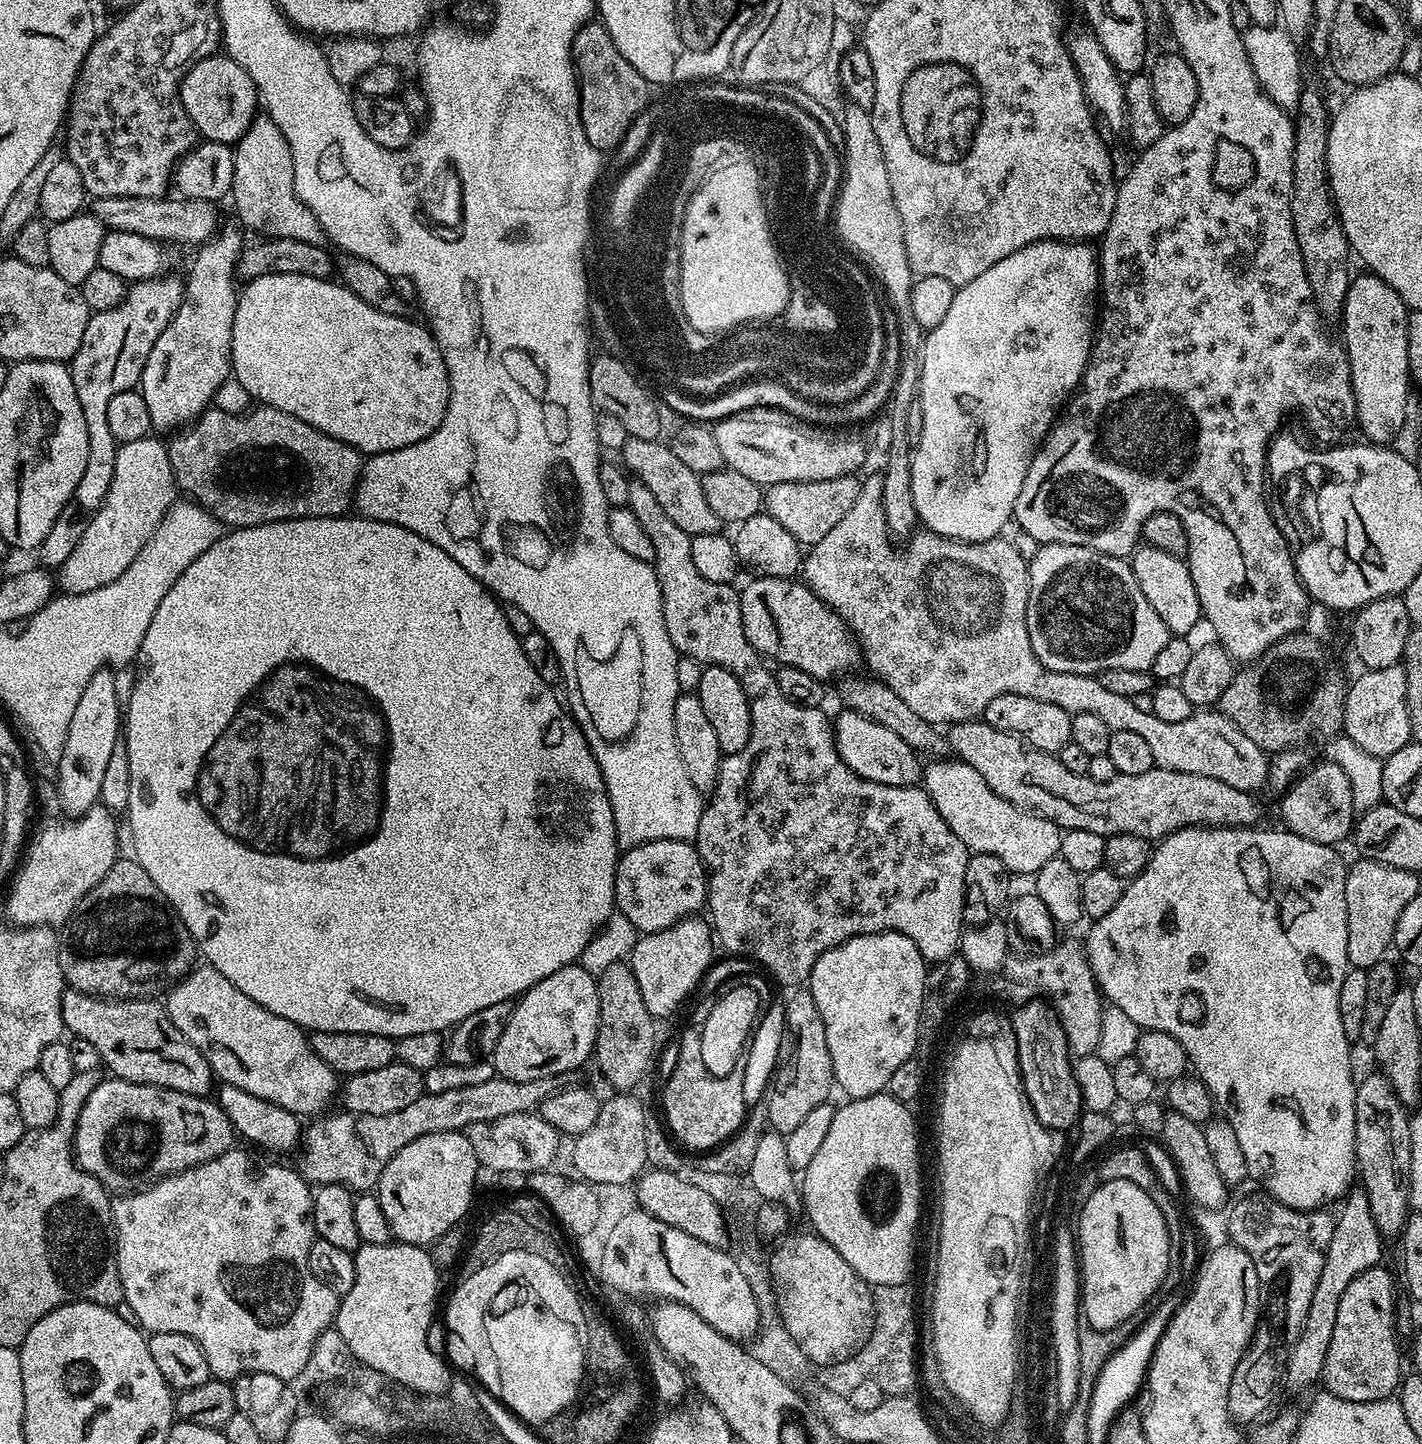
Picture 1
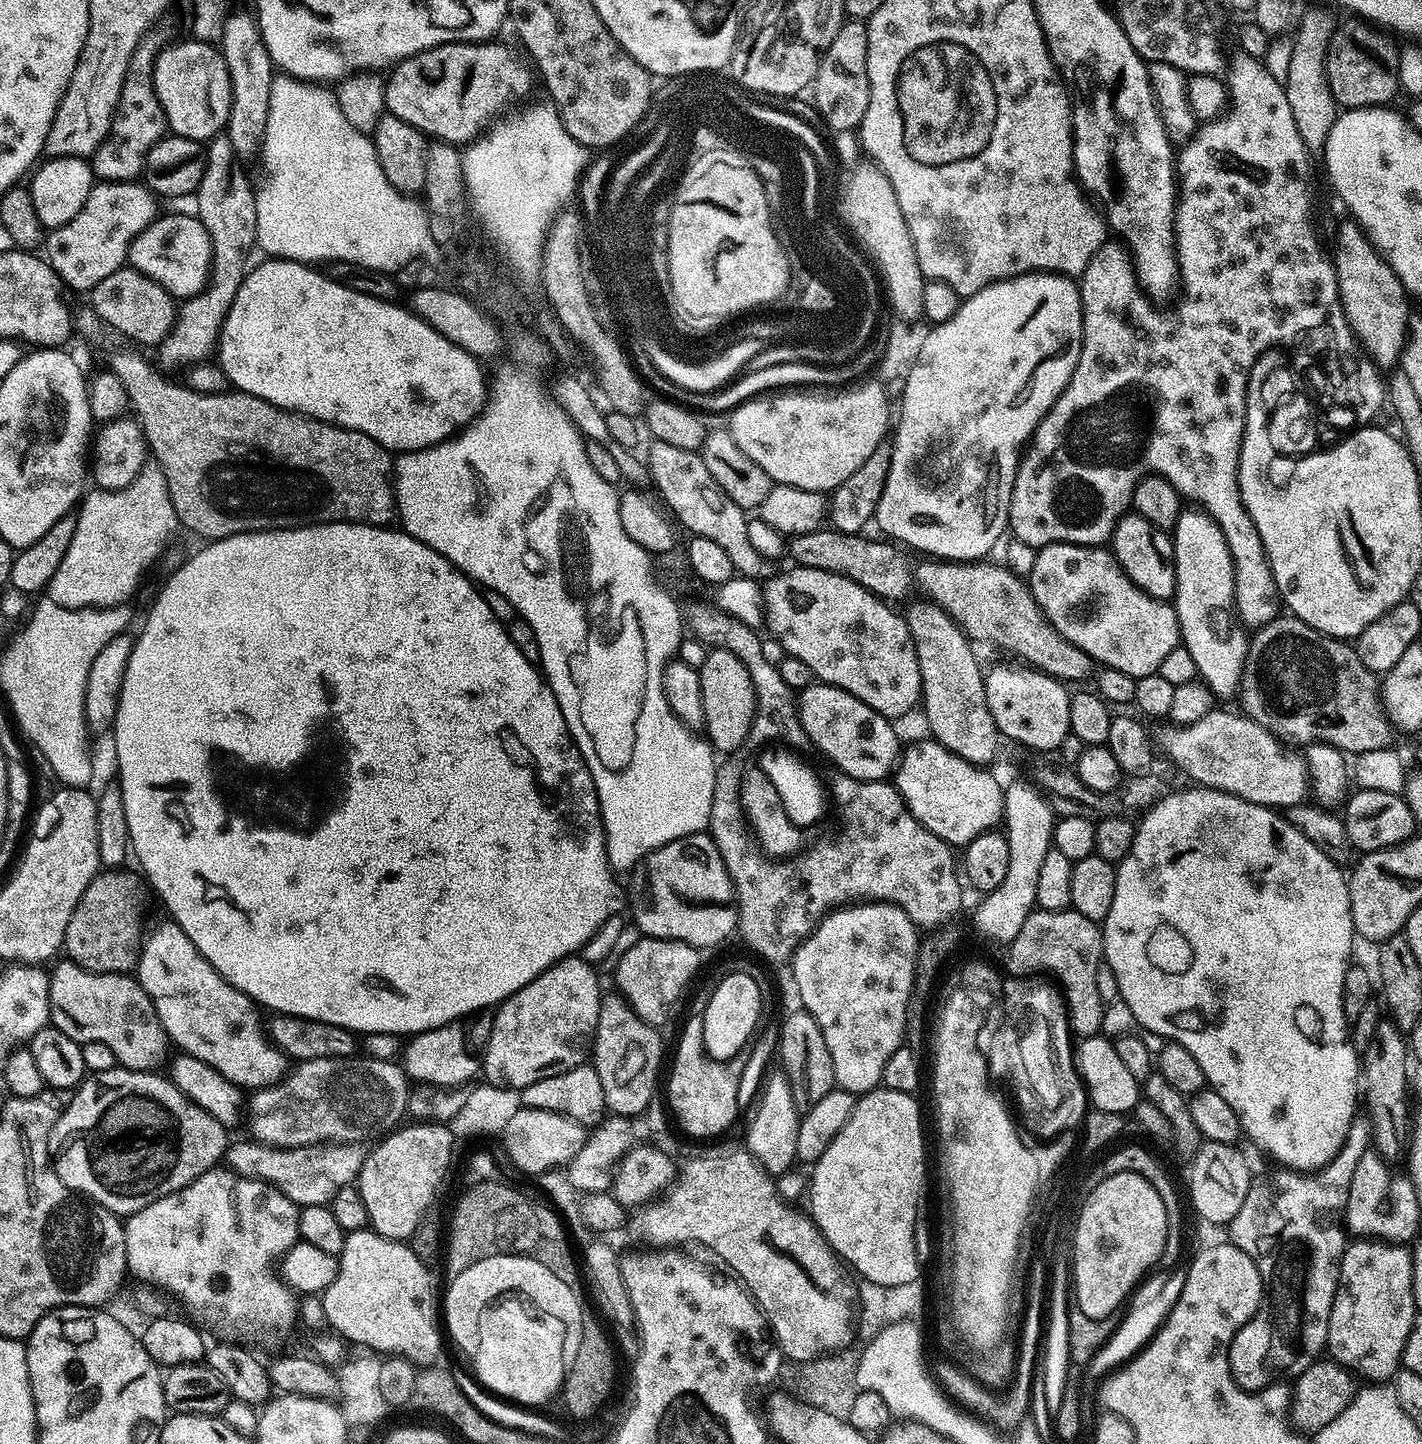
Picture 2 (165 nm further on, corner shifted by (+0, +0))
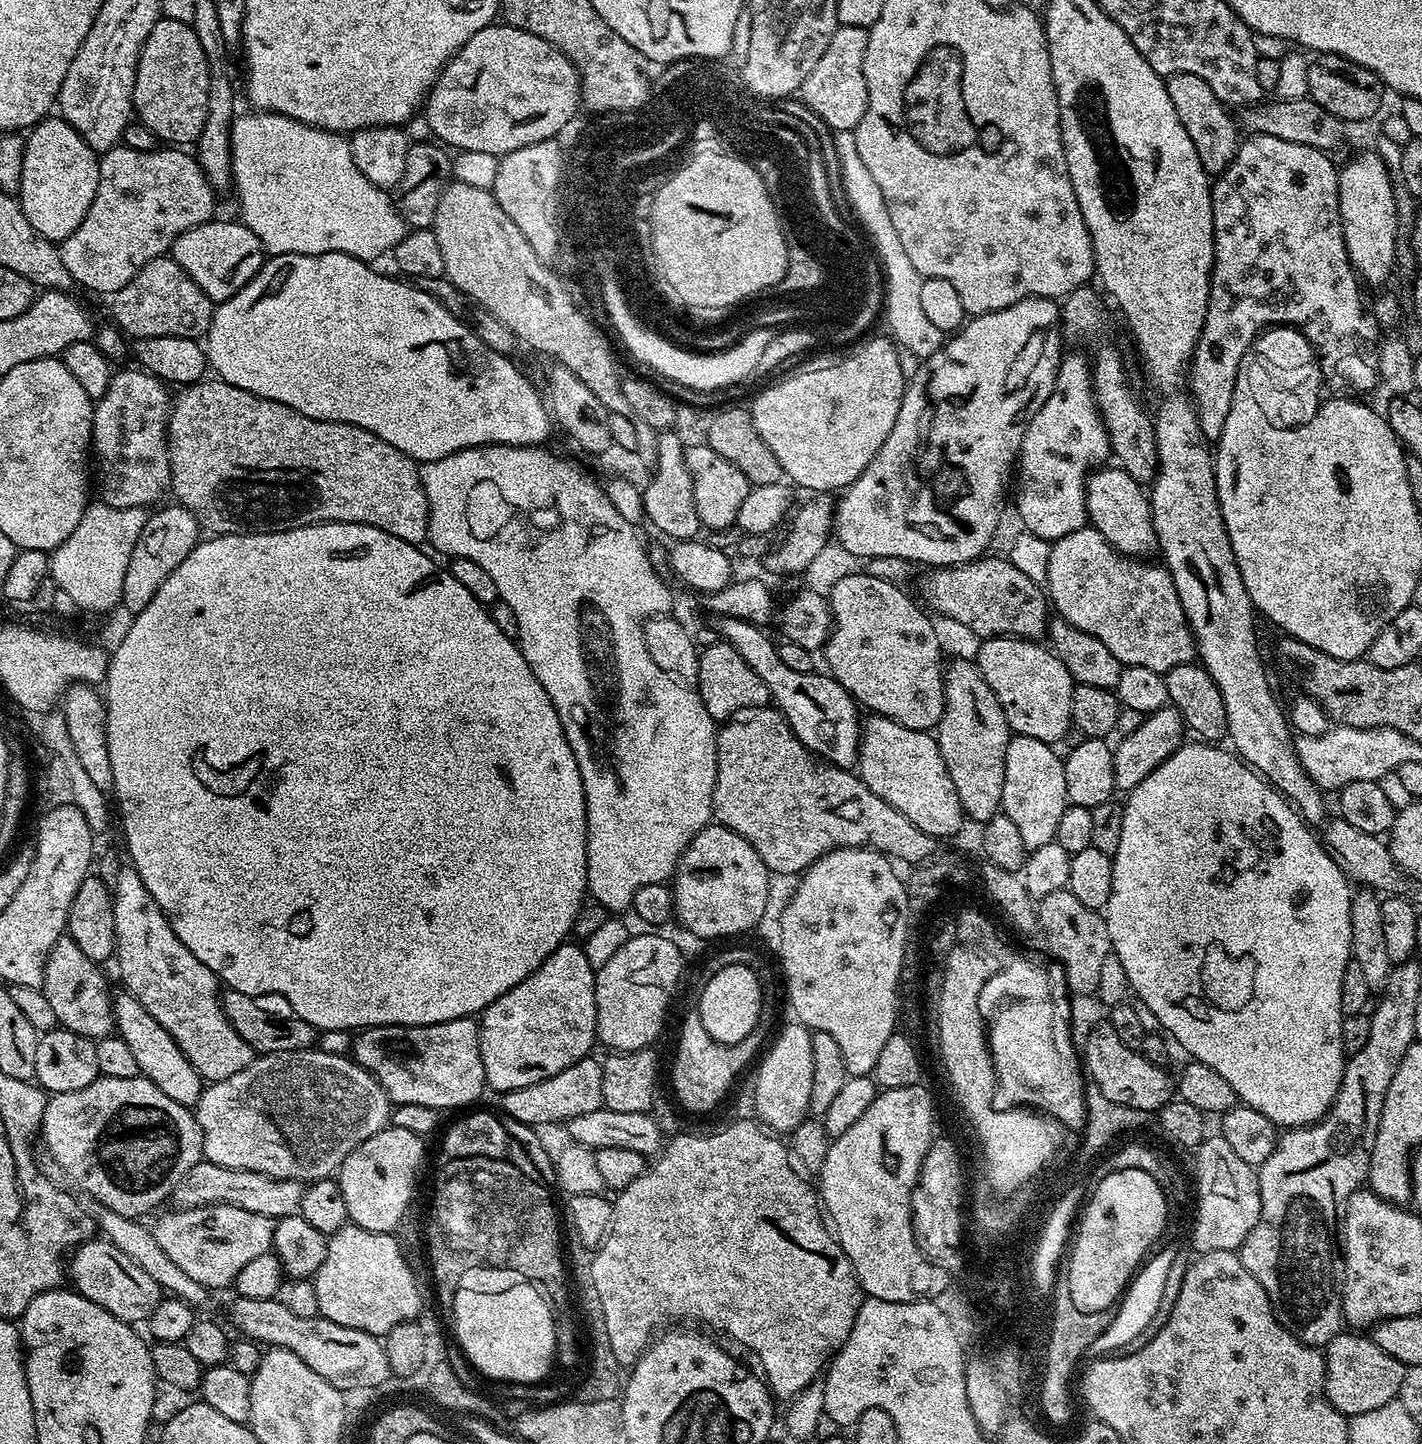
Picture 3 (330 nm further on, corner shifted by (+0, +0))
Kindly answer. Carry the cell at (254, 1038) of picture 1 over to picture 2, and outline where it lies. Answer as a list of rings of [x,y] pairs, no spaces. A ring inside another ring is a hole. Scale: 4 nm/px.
[[[164,918],[164,921],[145,935],[140,949],[140,958],[136,961],[134,975],[140,981],[142,990],[150,994],[150,998],[156,1001],[156,1013],[164,1027],[169,1041],[176,1044],[181,1053],[198,1058],[206,1062],[206,1066],[214,1066],[222,1078],[234,1082],[241,1090],[255,1090],[275,1084],[286,1072],[286,1057],[279,1048],[275,1047],[271,1040],[266,1038],[265,1029],[262,1027],[262,1016],[257,1005],[246,994],[242,994],[186,938],[186,934],[178,927],[176,921]]]

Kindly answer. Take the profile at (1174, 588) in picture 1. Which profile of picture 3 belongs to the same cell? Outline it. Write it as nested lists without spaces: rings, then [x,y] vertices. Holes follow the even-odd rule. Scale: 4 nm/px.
[[[1118,466],[1101,467],[1093,471],[1086,481],[1088,490],[1088,519],[1124,556],[1152,558],[1157,555],[1160,543],[1152,521],[1150,496],[1142,485]]]

